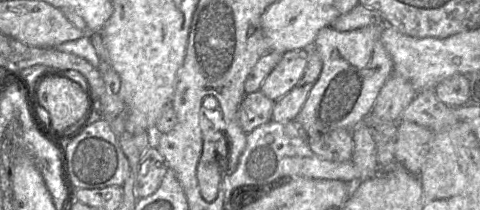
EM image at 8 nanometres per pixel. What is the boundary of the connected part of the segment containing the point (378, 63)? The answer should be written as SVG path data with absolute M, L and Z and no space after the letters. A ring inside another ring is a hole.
M384 24L369 25L360 29L350 30L350 31L339 31L339 30L336 30L333 26L326 26L319 31L315 39L315 43L311 48L314 48L322 59L322 62L323 62L322 72L317 82L311 89L306 102L304 103L300 113L298 114L298 117L296 118L296 122L298 126L302 129L302 132L307 137L319 136L340 128L352 130L358 124L365 121L366 118L370 115L381 88L393 73L393 61L381 42L381 33L383 30L383 26Z

